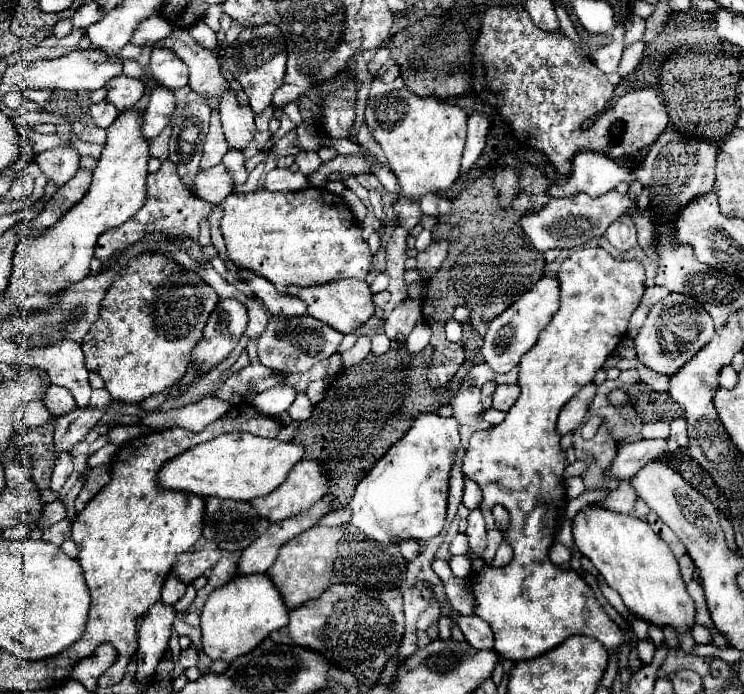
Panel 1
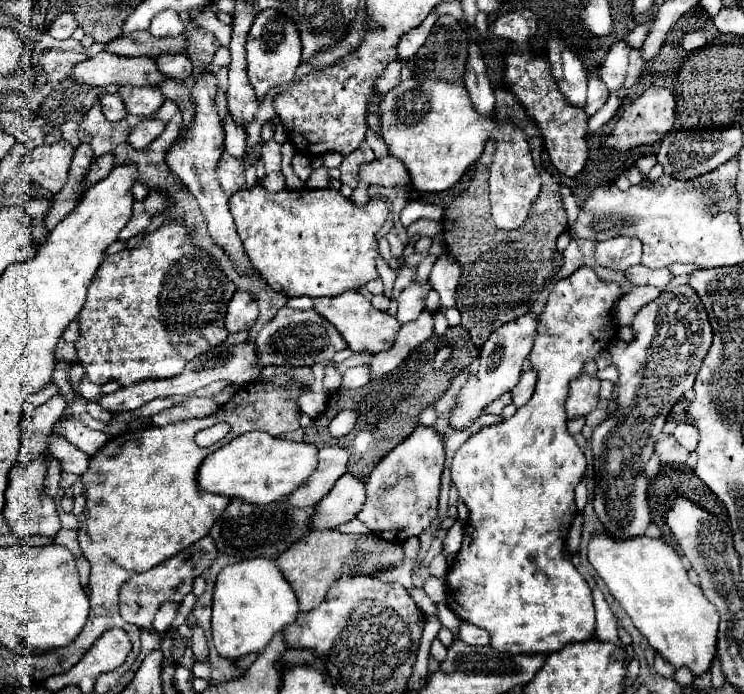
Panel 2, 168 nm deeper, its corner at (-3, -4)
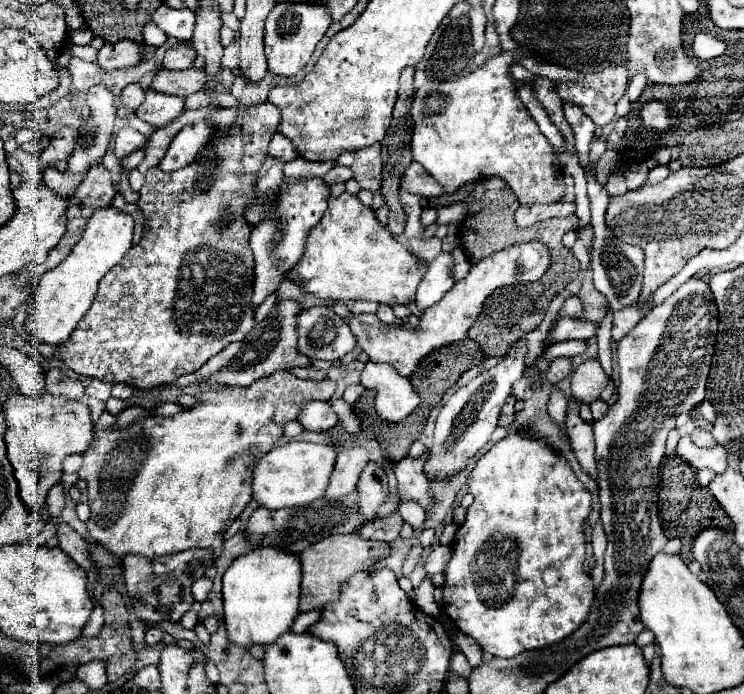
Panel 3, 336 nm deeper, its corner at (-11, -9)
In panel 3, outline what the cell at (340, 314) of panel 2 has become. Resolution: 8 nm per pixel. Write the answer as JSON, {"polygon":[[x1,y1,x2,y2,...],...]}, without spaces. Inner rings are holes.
{"polygon":[[539,241,521,243,521,245,509,247,505,251,499,251,475,263,465,279,455,283,455,287,435,307,429,307,423,313,421,323,415,329,405,329,399,325,385,325,379,321,375,313,351,313,349,317,345,317,345,321,349,323,357,339,357,345,369,355,371,361,389,363,401,375,409,377,427,353,431,353,437,347,443,347,443,345,449,345,449,343,455,343,467,337,467,329,471,327,473,319,479,317,483,301,497,287,521,283,521,281,537,281,547,271,547,267,549,267,549,251,543,243]]}

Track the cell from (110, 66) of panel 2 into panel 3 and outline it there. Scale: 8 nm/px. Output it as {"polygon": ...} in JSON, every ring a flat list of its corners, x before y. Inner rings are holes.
{"polygon":[[161,69,157,71,151,89,167,95,177,95,177,97,187,97,191,93,201,91,203,87,203,69,183,69,183,71,169,71]]}

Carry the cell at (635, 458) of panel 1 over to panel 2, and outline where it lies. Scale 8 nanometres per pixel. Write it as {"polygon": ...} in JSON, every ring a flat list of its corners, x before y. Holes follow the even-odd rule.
{"polygon":[[673,436,661,438,657,442,655,450,659,452,661,464,685,464,685,460,689,456,689,452,683,446,679,446,679,442]]}

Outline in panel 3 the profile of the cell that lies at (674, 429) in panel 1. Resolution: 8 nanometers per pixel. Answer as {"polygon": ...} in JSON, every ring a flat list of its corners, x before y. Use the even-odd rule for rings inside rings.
{"polygon":[[695,429,693,435,691,435,691,439,693,439,693,443,695,443,697,447,715,447,715,439,713,439,711,433,705,431,705,429]]}

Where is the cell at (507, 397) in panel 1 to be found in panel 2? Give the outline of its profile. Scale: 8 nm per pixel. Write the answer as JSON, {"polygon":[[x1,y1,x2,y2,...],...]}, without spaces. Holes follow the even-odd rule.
{"polygon":[[527,370,521,374,521,380,517,382,517,386,511,390,511,396,513,396,513,404,519,408,523,406,531,396,533,396,533,390,535,390,535,384,537,384,537,376,533,370]]}

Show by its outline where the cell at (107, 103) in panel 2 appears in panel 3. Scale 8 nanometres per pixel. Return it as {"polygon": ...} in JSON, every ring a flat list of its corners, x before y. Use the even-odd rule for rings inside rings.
{"polygon":[[127,85,123,91,121,91,121,97,119,97,119,103,131,111,135,111,141,103,143,103,143,89,139,85]]}

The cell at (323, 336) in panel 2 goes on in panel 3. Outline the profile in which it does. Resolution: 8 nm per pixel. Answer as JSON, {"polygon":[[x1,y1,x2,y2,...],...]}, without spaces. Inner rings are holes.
{"polygon":[[311,307,297,315,297,351,309,359,339,361,355,349,355,337,331,307]]}

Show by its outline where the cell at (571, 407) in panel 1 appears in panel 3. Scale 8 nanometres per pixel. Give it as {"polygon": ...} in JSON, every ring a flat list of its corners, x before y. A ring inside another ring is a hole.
{"polygon":[[587,359,573,373,571,395,577,403,591,405,593,401,601,399,601,393,607,387,607,381,609,377,605,375,599,359]]}

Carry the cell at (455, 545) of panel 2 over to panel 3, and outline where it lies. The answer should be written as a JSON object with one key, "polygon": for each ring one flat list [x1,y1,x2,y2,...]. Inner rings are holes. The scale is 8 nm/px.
{"polygon":[[437,545,437,547,431,551,431,555,427,557,427,561,425,561,425,571,427,571,429,575,433,575,433,573,443,573,443,569,445,569,447,563,451,561,451,557,453,557,453,547,451,547,451,545]]}

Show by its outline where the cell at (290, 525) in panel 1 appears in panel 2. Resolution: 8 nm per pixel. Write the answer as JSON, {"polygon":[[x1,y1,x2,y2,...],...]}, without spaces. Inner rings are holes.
{"polygon":[[343,474,333,490,319,502,311,530,331,530,339,524,355,520,365,502,365,482,353,474]]}

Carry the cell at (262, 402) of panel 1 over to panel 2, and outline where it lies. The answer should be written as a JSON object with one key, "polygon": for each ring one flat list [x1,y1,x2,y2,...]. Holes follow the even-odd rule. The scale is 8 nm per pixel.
{"polygon":[[303,392,299,396,299,408,301,412,305,412,309,418,317,418,325,412,327,408,327,396,325,394,317,394,317,392]]}

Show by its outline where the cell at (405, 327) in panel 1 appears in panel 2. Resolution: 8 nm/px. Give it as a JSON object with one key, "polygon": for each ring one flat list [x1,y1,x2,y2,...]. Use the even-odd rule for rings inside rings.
{"polygon":[[413,280,397,298,399,310,397,310,397,320,401,324,413,322,423,310,425,310,425,298,431,290,429,282,417,282]]}

